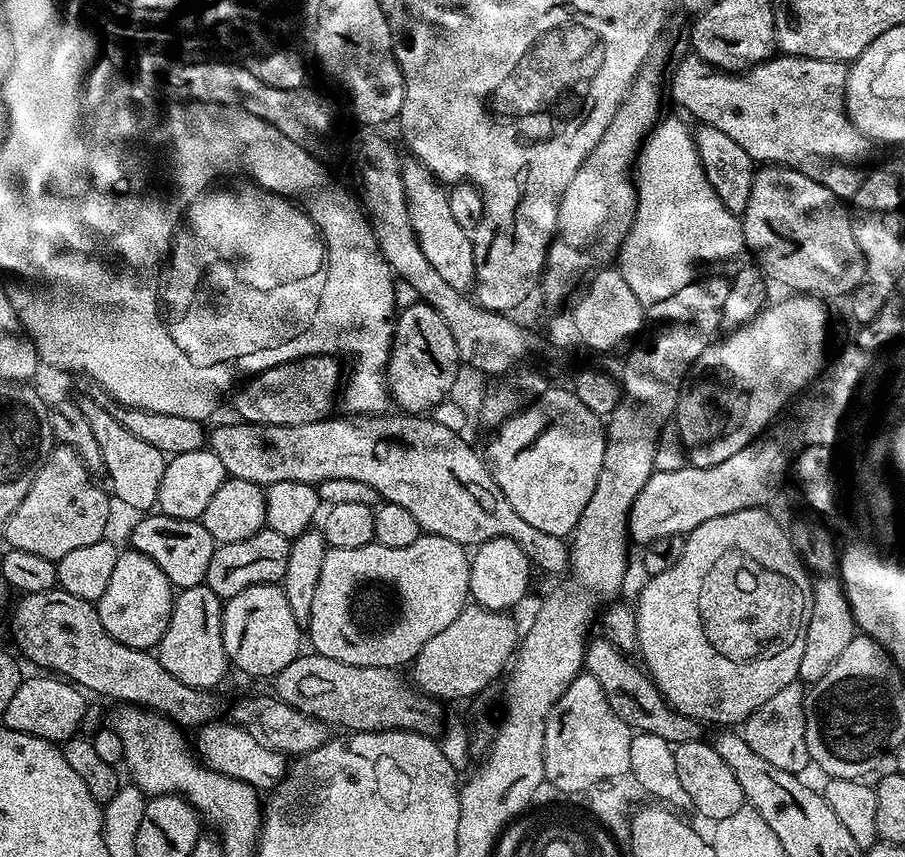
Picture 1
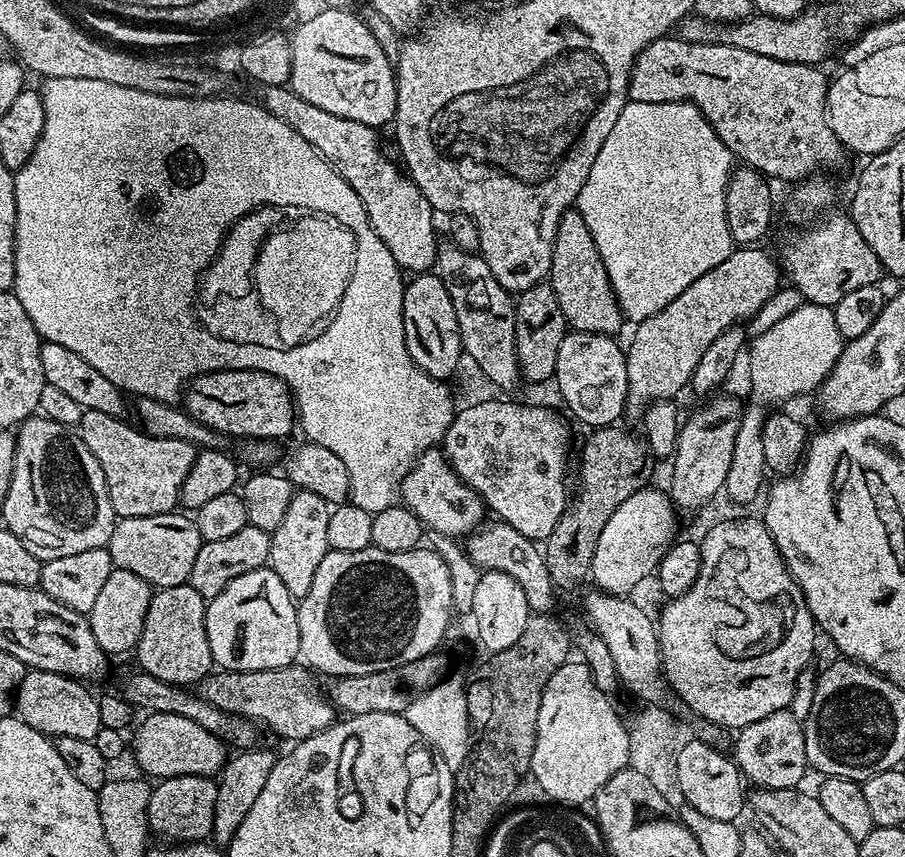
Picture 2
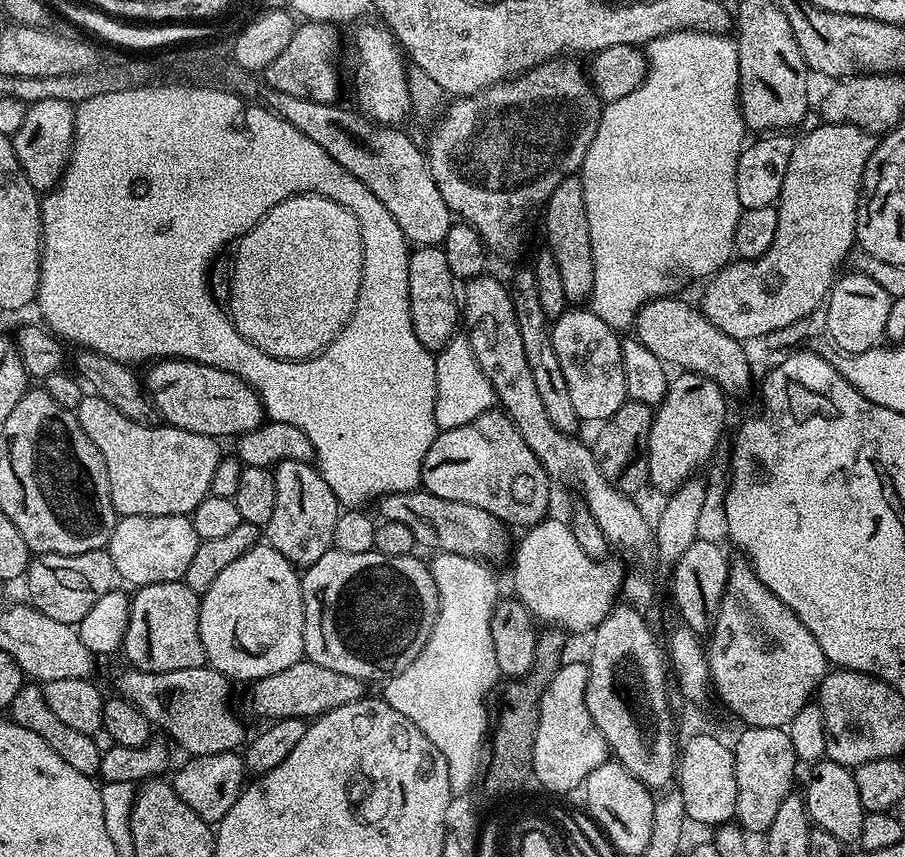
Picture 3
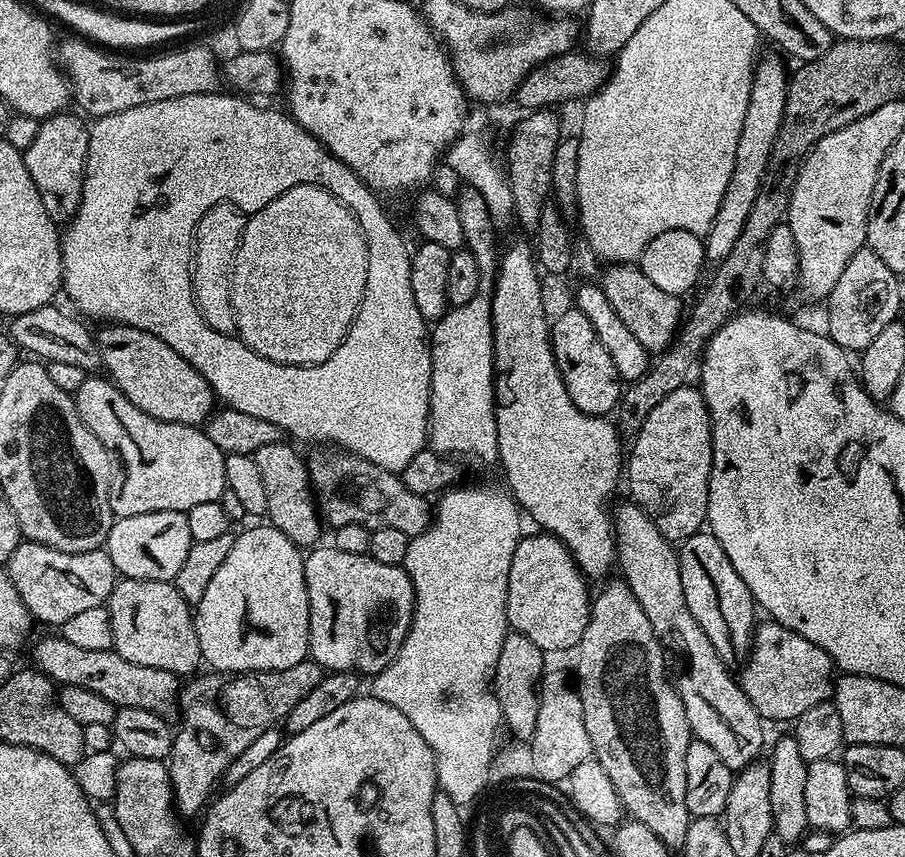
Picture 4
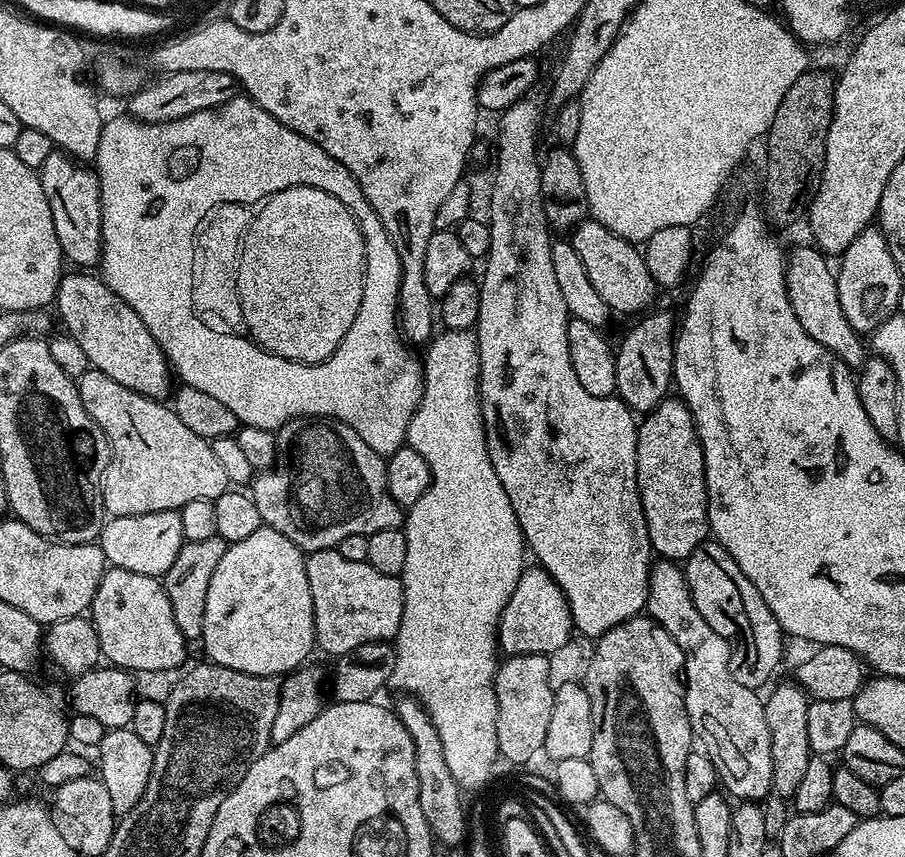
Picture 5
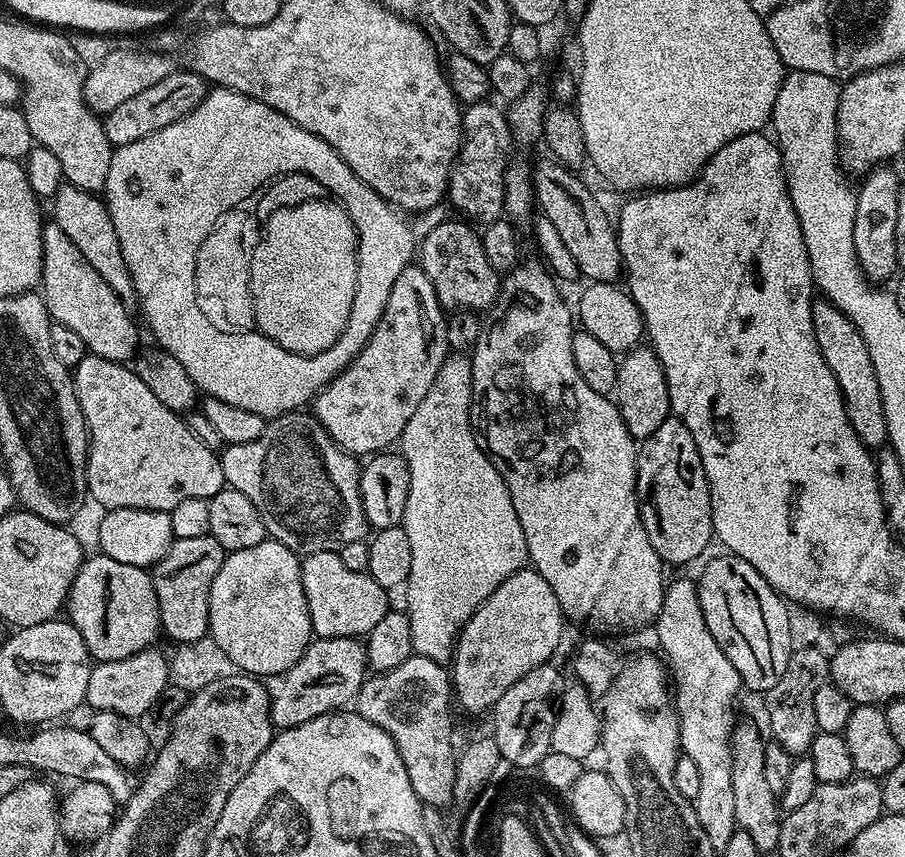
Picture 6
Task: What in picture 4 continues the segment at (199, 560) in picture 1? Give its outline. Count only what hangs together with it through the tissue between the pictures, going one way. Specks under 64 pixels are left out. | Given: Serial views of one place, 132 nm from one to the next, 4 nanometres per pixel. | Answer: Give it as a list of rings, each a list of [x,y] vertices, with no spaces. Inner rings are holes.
[[[151,512],[113,519],[106,541],[106,551],[121,577],[130,580],[175,581],[193,543],[190,538],[190,522],[185,513]]]

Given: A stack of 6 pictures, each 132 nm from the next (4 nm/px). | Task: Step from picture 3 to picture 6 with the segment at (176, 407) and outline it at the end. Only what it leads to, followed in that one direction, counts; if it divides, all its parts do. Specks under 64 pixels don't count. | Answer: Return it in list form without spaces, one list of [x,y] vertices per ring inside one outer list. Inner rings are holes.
[[[54,222],[45,223],[44,226],[39,287],[48,315],[55,323],[75,330],[82,337],[82,342],[86,342],[91,355],[117,362],[128,362],[135,357],[140,332],[132,321],[133,313],[118,298],[118,294],[110,290],[102,274],[98,274],[98,270],[86,262],[78,246],[74,246],[74,242],[70,242],[70,238],[66,238],[66,233]]]

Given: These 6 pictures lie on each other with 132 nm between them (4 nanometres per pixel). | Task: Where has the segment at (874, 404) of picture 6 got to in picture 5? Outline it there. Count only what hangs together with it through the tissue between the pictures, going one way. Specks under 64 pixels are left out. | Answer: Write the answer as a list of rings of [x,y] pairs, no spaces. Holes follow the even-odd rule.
[[[811,243],[800,244],[787,253],[788,269],[786,270],[786,290],[788,301],[794,310],[794,318],[802,322],[802,330],[814,338],[826,350],[830,350],[843,364],[856,370],[866,359],[866,344],[861,333],[846,322],[846,314],[842,314],[842,302],[838,302],[838,286],[833,265],[828,265],[829,257]]]

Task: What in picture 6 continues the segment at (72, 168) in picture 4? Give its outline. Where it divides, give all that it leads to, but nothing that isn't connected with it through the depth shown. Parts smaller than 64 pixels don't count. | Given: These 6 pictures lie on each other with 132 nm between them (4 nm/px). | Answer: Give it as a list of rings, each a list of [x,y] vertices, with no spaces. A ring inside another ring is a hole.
[[[70,183],[61,184],[55,196],[51,197],[51,219],[66,233],[66,238],[78,246],[78,251],[86,257],[86,262],[102,274],[102,279],[110,285],[110,290],[118,294],[118,298],[129,310],[137,307],[138,301],[130,270],[126,266],[126,258],[122,258],[122,246],[118,242],[118,234],[114,230],[114,222],[108,213],[107,203],[97,193],[78,190],[78,186]]]

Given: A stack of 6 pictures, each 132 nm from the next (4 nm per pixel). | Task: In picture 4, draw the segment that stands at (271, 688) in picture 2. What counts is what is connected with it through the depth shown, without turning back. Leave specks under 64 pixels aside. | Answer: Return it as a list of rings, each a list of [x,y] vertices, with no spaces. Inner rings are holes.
[[[62,634],[44,636],[36,645],[33,643],[32,660],[36,671],[48,676],[57,686],[82,686],[82,690],[90,690],[93,694],[102,694],[106,702],[115,704],[117,708],[138,706],[138,710],[150,710],[150,714],[158,714],[165,718],[177,715],[178,701],[182,691],[181,677],[170,670],[154,670],[154,666],[138,666],[122,658],[112,648],[106,650],[86,650],[82,646],[74,646],[74,642],[66,642]]]

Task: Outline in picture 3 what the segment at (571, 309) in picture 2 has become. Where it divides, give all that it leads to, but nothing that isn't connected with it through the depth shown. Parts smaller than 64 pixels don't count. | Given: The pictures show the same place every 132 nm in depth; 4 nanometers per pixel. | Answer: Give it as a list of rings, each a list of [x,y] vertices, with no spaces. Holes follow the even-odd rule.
[[[579,175],[567,176],[554,186],[554,194],[542,205],[544,212],[544,236],[548,239],[547,251],[554,254],[554,262],[558,262],[558,271],[562,274],[562,290],[566,290],[569,302],[587,301],[594,284],[594,262],[590,254],[590,222],[586,222],[586,198],[582,194],[582,182]]]

